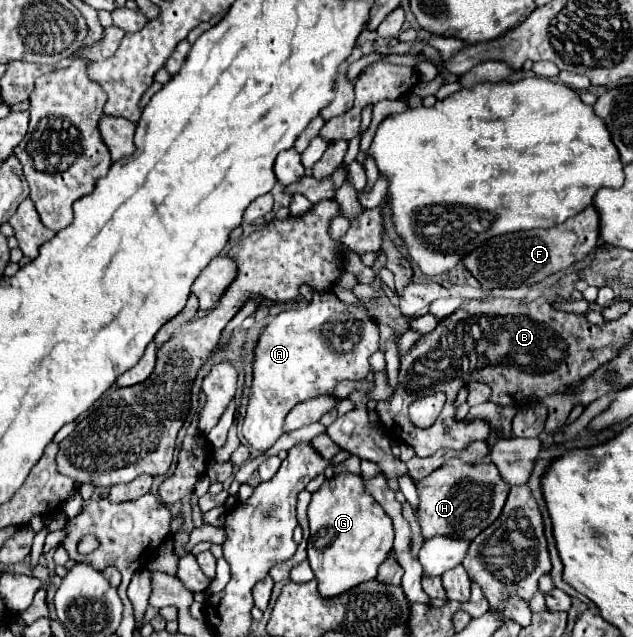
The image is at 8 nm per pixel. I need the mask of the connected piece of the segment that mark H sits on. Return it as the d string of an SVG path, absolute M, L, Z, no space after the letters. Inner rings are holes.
M489 457L477 463L451 459L423 481L417 481L417 493L421 501L415 513L421 523L423 537L447 535L473 539L499 517L509 495L509 485L501 479L499 469Z

